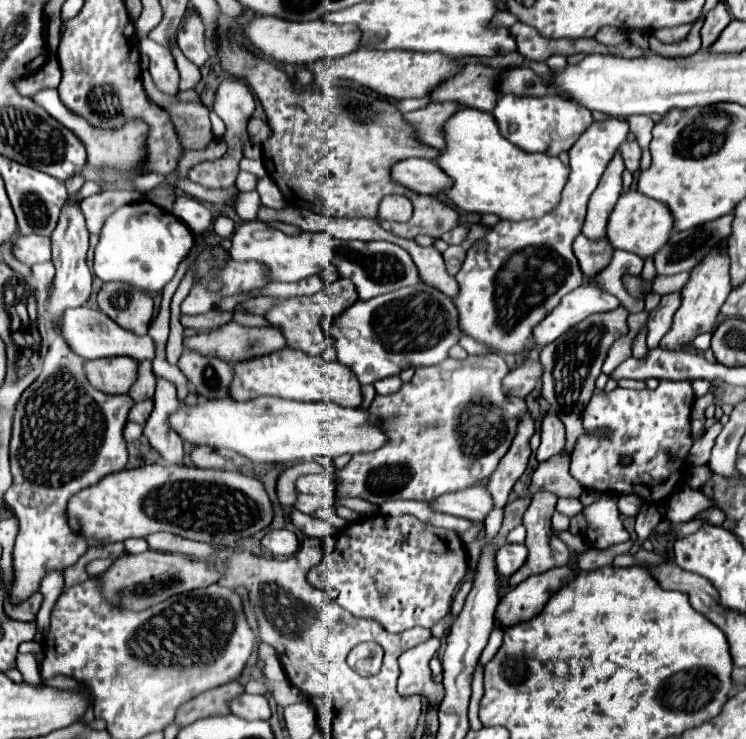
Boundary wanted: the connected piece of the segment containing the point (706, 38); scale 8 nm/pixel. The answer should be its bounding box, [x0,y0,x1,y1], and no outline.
[700,4,730,50]

